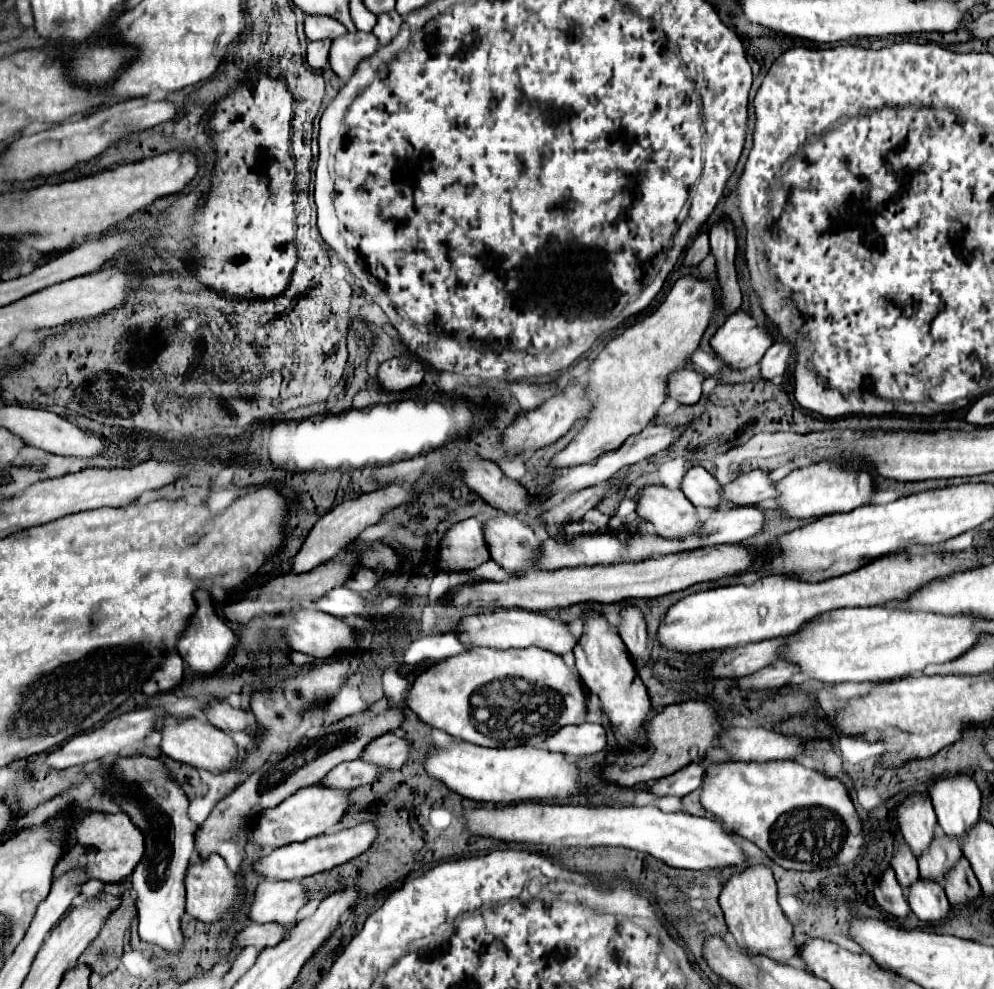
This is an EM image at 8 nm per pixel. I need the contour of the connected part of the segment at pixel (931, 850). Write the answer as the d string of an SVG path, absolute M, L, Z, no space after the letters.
M938 829L930 847L918 859L920 877L942 881L944 873L950 867L954 867L954 863L960 857L962 857L962 851L960 851L960 843L956 843L956 837L948 837Z

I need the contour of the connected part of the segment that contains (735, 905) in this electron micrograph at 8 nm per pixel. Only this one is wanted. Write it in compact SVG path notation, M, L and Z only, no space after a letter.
M748 865L744 871L734 873L722 885L720 907L728 931L734 935L742 951L748 951L750 955L768 955L778 963L796 963L794 957L798 955L798 947L792 941L792 925L776 901L776 881L768 865Z

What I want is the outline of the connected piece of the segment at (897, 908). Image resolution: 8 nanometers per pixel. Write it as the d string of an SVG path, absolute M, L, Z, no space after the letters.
M892 867L884 869L882 877L880 877L880 883L878 887L874 889L874 897L878 901L878 905L890 913L890 915L896 915L896 917L906 917L910 913L910 907L908 907L908 901L902 893L902 887L892 871Z

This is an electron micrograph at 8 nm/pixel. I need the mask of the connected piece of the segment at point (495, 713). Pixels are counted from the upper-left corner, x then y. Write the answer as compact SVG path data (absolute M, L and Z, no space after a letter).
M486 647L466 649L440 663L434 663L414 679L406 695L406 707L412 709L426 725L442 729L456 739L472 741L482 747L514 747L516 743L544 743L544 749L564 753L566 757L594 755L606 747L606 729L596 723L584 723L586 695L582 691L582 685L576 679L572 679L572 669L568 669L560 655L552 655L536 647L506 651Z

